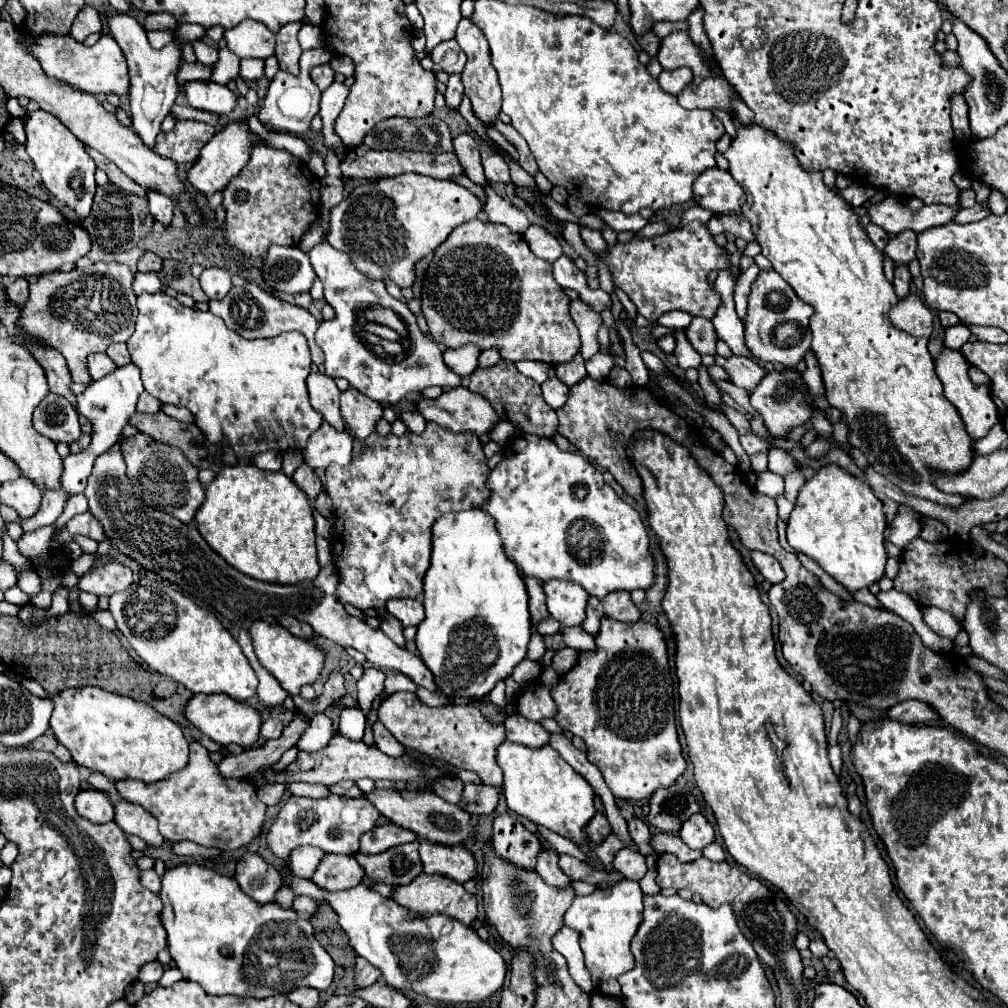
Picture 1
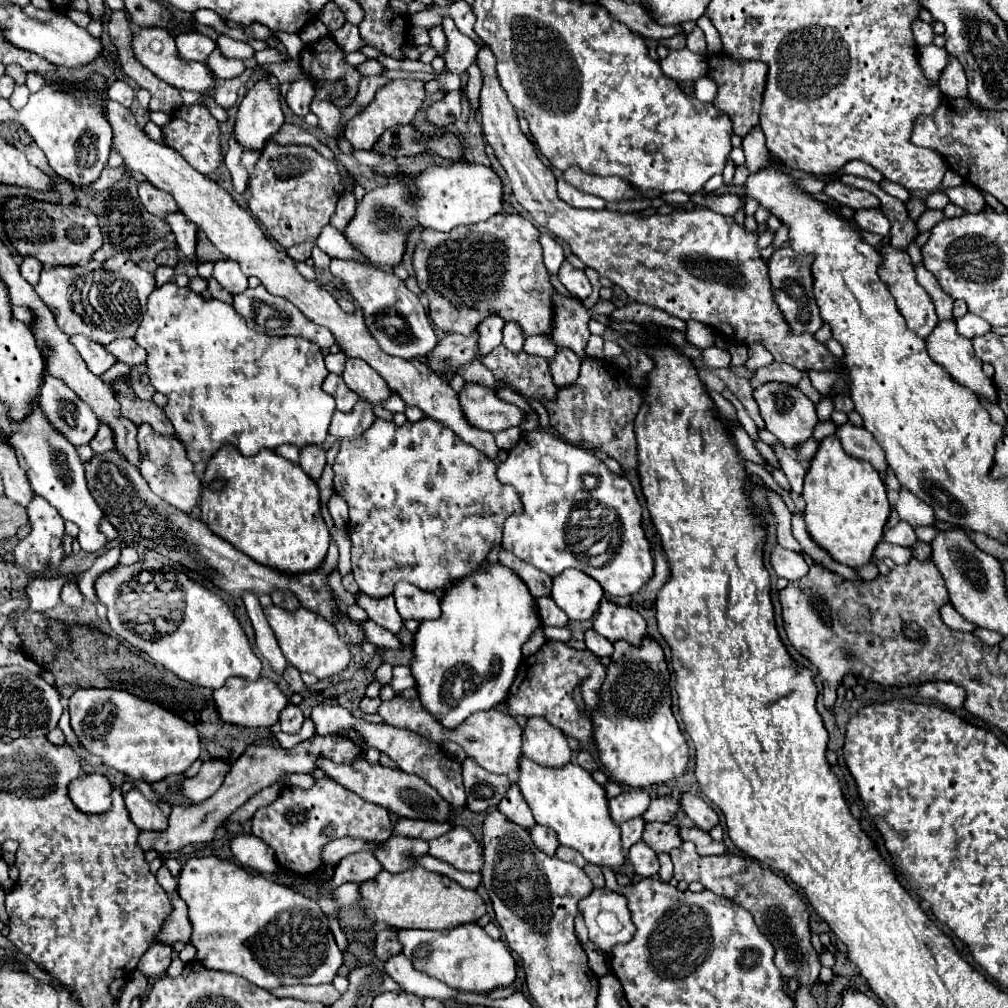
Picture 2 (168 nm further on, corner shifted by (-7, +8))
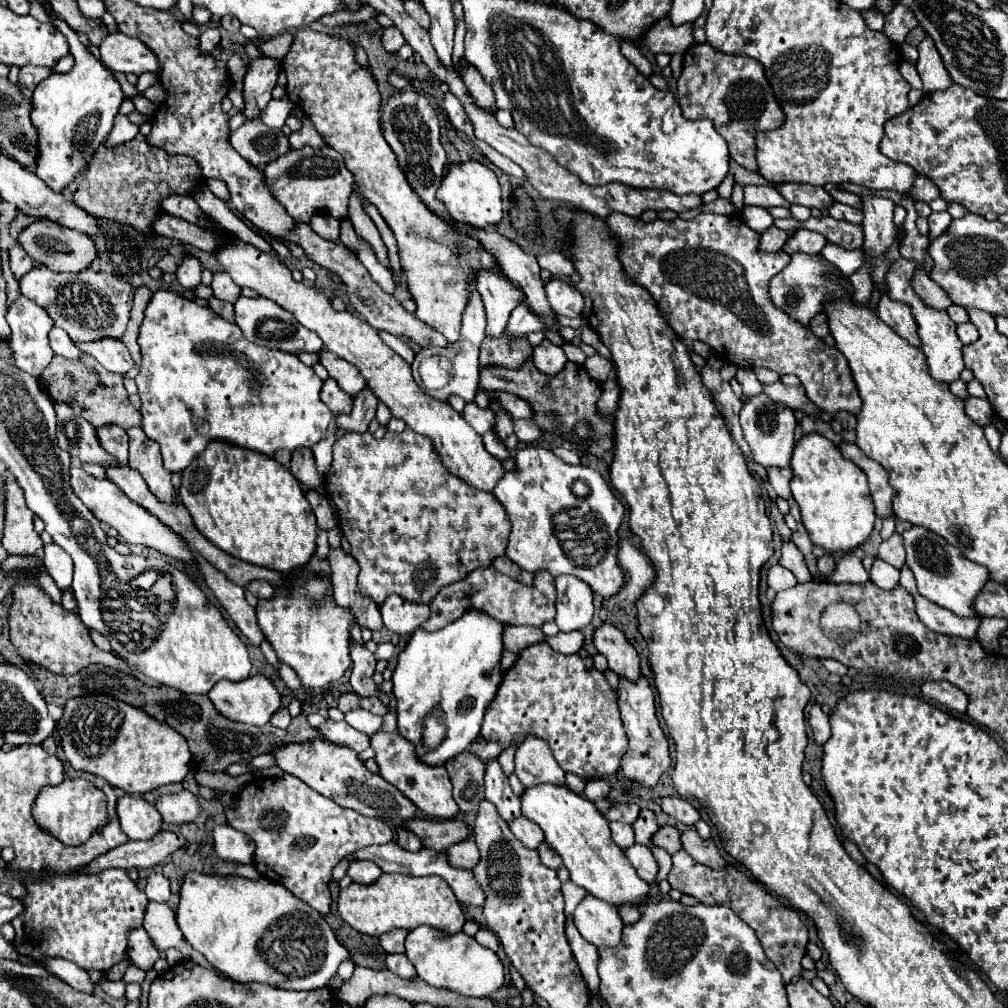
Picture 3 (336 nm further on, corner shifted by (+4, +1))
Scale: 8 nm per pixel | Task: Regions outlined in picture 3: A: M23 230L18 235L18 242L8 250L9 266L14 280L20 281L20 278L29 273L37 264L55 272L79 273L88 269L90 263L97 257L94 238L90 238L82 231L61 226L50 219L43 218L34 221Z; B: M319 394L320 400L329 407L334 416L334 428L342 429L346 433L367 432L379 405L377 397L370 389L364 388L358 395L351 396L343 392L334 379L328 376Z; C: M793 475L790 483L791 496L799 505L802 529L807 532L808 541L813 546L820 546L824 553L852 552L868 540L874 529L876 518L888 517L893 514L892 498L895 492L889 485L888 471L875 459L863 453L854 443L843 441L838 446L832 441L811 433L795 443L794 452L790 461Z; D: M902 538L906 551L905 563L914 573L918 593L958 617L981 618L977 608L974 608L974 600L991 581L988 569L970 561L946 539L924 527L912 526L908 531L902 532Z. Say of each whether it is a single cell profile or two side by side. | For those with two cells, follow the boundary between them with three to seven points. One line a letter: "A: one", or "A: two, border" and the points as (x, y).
A: two, border (18, 242), (26, 253), (36, 264)
B: two, border (353, 396), (350, 409), (334, 417)
C: two, border (838, 446), (837, 448), (841, 453), (866, 475), (874, 512), (877, 516)
D: one

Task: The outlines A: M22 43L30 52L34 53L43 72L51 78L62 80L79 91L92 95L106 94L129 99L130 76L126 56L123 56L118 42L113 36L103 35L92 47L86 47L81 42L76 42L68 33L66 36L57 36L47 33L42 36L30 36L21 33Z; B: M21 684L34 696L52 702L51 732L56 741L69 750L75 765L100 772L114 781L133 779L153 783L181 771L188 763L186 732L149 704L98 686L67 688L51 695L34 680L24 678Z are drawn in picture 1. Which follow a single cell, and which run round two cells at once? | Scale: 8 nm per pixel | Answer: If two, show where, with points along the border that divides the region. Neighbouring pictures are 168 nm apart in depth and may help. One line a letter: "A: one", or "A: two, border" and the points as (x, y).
A: one
B: one

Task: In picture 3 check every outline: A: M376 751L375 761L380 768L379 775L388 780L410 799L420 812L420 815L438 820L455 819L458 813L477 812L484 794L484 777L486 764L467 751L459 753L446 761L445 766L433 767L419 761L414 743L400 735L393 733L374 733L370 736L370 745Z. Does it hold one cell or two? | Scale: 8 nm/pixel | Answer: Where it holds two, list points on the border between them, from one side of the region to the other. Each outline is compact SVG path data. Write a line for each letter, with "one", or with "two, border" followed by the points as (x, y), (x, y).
A: two, border (445, 766), (452, 786), (453, 800), (460, 810)

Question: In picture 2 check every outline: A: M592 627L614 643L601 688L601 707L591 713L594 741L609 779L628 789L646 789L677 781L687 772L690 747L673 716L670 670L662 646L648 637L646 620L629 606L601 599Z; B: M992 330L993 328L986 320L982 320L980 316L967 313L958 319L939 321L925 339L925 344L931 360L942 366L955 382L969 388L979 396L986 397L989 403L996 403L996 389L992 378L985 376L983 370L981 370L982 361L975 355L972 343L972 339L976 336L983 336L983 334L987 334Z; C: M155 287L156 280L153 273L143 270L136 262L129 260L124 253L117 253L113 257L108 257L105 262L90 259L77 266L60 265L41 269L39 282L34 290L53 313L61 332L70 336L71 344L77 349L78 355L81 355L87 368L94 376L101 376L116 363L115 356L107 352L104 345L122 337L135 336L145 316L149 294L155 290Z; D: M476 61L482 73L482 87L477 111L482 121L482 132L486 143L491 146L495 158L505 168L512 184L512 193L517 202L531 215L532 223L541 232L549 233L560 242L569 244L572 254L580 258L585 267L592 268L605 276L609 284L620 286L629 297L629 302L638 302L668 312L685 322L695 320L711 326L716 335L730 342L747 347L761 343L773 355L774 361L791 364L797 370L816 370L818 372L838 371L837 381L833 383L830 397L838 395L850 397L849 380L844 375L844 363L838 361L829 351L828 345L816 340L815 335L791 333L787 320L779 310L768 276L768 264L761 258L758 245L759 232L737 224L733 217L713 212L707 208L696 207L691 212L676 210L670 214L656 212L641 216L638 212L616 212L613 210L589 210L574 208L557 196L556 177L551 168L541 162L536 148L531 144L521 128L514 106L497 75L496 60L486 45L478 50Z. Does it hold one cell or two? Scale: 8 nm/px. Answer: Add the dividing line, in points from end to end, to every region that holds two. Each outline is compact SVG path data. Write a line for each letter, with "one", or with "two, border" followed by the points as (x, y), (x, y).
A: two, border (647, 637), (639, 646), (633, 646), (624, 640), (618, 640), (614, 643)
B: two, border (956, 319), (956, 331), (960, 335), (971, 339)
C: two, border (70, 336), (74, 333), (80, 333), (103, 345)
D: one

